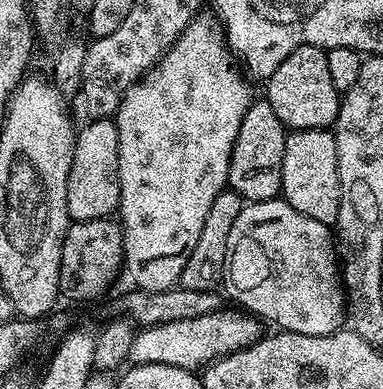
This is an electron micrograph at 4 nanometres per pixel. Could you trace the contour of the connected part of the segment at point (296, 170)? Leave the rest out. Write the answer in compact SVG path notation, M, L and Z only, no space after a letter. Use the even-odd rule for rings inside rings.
M298 129L285 136L280 191L283 200L288 201L295 211L329 227L335 226L342 199L335 132L328 129Z

